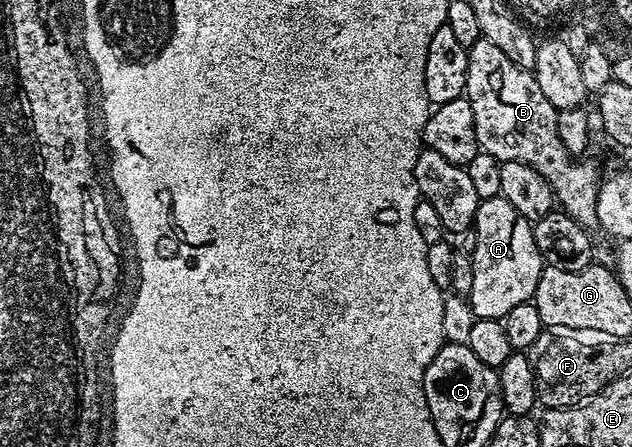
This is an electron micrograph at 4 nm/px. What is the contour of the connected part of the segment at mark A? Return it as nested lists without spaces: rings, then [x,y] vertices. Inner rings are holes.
[[[488,197],[479,202],[474,218],[476,249],[470,256],[472,289],[468,296],[475,319],[503,319],[516,305],[533,300],[544,266],[540,249],[536,249],[531,220],[516,213],[503,197]]]

